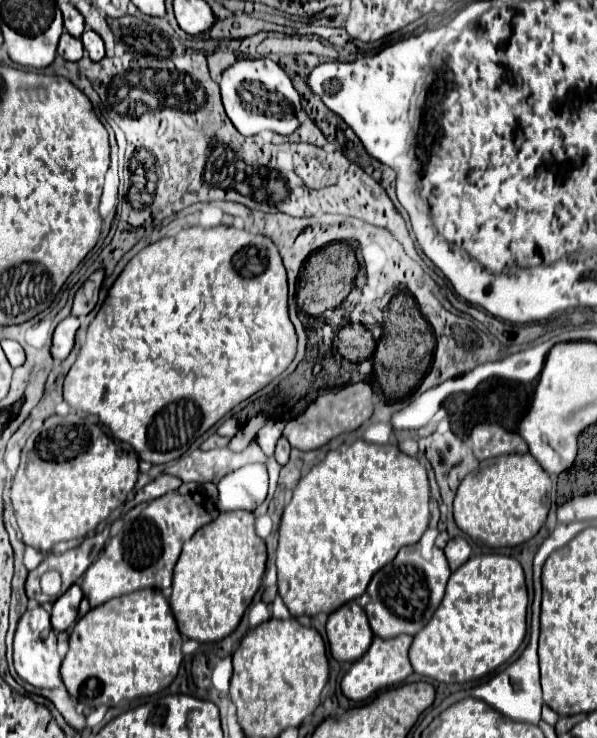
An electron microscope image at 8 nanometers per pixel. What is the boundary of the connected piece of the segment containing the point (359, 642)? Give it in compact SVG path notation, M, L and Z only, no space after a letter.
M347 602L327 620L327 640L331 648L331 656L339 662L355 662L359 660L369 644L373 632L369 628L367 616L357 602Z

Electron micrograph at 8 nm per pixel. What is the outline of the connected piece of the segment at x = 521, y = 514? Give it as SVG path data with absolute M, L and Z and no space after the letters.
M503 454L499 458L489 458L481 462L475 472L467 474L465 480L459 484L455 502L453 502L453 516L455 524L475 542L481 542L491 548L501 548L501 546L517 546L533 538L539 528L543 526L551 500L551 478L547 472L539 466L539 462L531 454Z

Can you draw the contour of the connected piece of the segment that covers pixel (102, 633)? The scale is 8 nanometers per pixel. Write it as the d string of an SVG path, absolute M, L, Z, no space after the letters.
M137 590L119 598L113 598L97 608L91 608L77 624L73 634L69 636L69 652L61 664L61 678L67 686L67 692L97 708L97 706L117 706L123 700L135 700L141 696L155 694L167 688L181 666L183 652L181 652L183 638L177 630L177 622L171 614L171 606L159 590Z

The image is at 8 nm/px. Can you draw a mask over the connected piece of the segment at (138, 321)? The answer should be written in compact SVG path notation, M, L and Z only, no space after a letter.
M193 226L181 230L177 236L163 238L159 242L145 246L137 256L129 260L125 270L111 286L95 320L89 324L87 342L79 350L77 360L65 378L63 398L71 408L95 414L105 426L109 426L111 434L117 440L131 444L141 460L149 464L165 464L179 458L199 436L203 436L231 408L235 408L239 402L247 400L249 396L265 388L273 378L277 378L291 364L295 348L297 336L287 314L287 276L277 246L263 234L251 234L247 230L237 230L233 226L215 226L215 228Z

